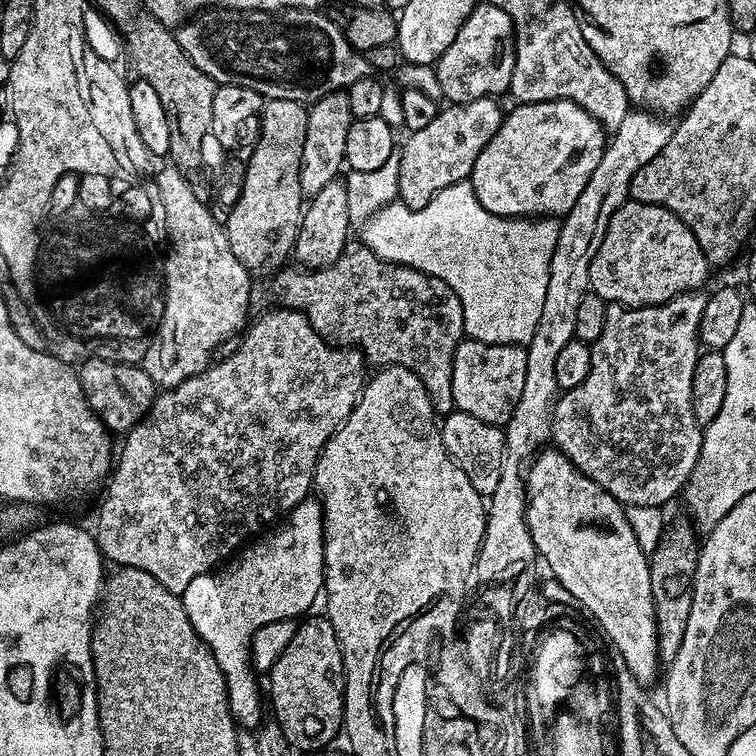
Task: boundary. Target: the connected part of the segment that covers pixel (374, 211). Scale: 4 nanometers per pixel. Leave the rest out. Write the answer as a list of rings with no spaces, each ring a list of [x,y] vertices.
[[[395,148],[392,150],[390,158],[386,160],[385,165],[372,171],[360,172],[350,170],[345,175],[344,181],[347,186],[347,202],[349,203],[352,225],[359,226],[359,224],[364,223],[369,218],[362,228],[361,243],[365,244],[368,249],[374,250],[384,260],[393,261],[395,264],[408,265],[412,269],[418,269],[419,272],[426,273],[428,276],[437,276],[442,278],[444,282],[448,282],[450,288],[458,294],[459,301],[462,302],[464,333],[469,339],[481,340],[487,344],[527,345],[527,342],[533,337],[534,330],[537,329],[539,318],[542,316],[542,307],[546,300],[546,288],[549,286],[549,264],[553,260],[554,250],[558,246],[559,223],[552,218],[506,217],[491,214],[490,210],[486,210],[486,206],[482,206],[482,202],[478,202],[471,181],[468,180],[454,183],[452,186],[446,186],[445,190],[440,190],[422,208],[411,208],[408,204],[403,204],[396,200],[399,197],[398,173],[400,166],[401,152],[400,149]]]

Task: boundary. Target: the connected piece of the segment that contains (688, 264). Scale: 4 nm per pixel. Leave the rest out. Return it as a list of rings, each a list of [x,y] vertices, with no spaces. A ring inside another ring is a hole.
[[[629,202],[616,211],[614,218],[610,218],[610,226],[606,226],[606,238],[602,238],[602,246],[598,246],[594,262],[590,262],[588,286],[608,304],[642,308],[646,304],[665,304],[683,292],[703,289],[708,271],[710,265],[704,251],[698,246],[698,238],[694,238],[694,234],[674,213],[667,212],[657,204]]]

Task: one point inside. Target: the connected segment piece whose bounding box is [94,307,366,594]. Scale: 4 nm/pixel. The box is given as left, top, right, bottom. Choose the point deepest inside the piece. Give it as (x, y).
(216, 457)

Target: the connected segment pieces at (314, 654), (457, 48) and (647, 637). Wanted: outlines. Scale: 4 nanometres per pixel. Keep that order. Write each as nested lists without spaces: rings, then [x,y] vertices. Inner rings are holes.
[[[326,618],[299,625],[293,640],[270,671],[274,719],[293,749],[316,752],[324,748],[344,722],[344,663],[334,626]]]
[[[490,2],[477,3],[476,9],[462,22],[458,34],[454,34],[454,42],[446,46],[434,65],[443,99],[465,104],[483,96],[499,97],[500,92],[507,93],[515,61],[516,38],[510,14]]]
[[[555,446],[545,447],[536,453],[527,465],[526,483],[528,525],[539,559],[544,559],[554,579],[566,586],[570,594],[574,594],[576,604],[584,607],[600,623],[599,631],[614,651],[622,654],[630,671],[641,681],[648,682],[658,665],[654,598],[650,594],[650,560],[638,546],[638,538],[628,521],[625,505],[602,490],[598,482],[582,474],[582,470],[575,468],[570,458],[566,458],[566,454]]]

